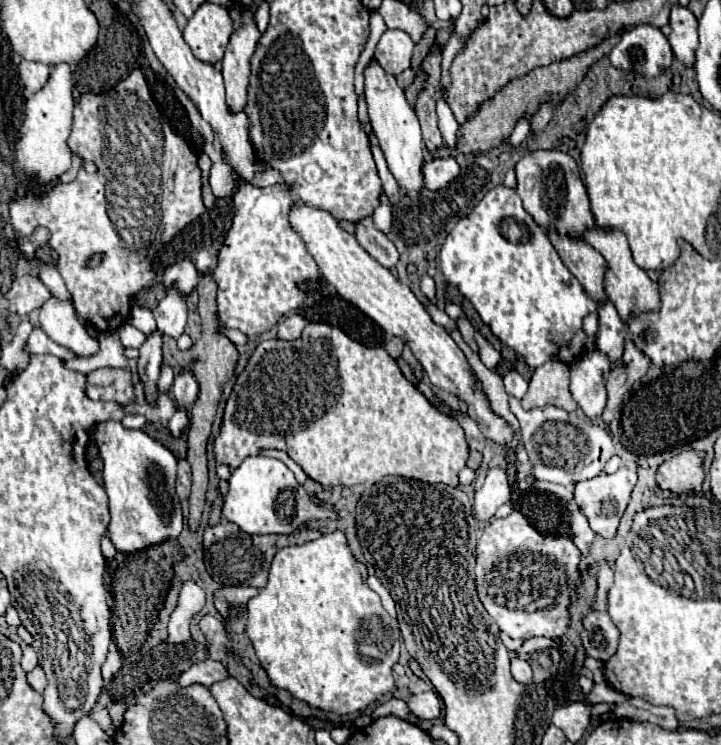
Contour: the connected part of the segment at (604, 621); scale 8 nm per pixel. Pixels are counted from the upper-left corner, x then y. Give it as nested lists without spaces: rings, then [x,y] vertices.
[[[592,610],[584,618],[584,630],[586,632],[582,632],[582,644],[588,656],[598,662],[606,662],[616,654],[620,630],[612,624],[608,612]]]

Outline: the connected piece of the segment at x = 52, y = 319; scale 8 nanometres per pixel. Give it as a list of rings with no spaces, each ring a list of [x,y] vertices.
[[[50,298],[40,308],[40,326],[56,344],[72,350],[76,356],[98,354],[100,344],[78,322],[74,306],[60,298]]]

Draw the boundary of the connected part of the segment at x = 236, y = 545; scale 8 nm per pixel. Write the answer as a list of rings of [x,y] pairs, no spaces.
[[[222,520],[220,524],[206,528],[206,532],[204,532],[204,564],[206,564],[208,574],[218,584],[262,588],[262,586],[266,586],[266,580],[268,580],[270,562],[280,548],[292,546],[292,544],[304,544],[308,540],[316,540],[318,536],[322,536],[322,532],[316,528],[308,528],[308,526],[300,526],[298,532],[294,532],[294,534],[250,536],[250,534],[242,532],[236,524]]]

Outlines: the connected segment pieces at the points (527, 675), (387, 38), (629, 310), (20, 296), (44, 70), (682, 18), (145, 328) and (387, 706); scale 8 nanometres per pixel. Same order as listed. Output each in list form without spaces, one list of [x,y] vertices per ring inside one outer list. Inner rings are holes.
[[[512,658],[512,676],[520,684],[532,684],[532,668],[520,658]]]
[[[386,30],[374,50],[374,58],[384,72],[398,76],[402,70],[410,68],[412,48],[414,42],[404,30]]]
[[[592,228],[584,234],[584,240],[596,248],[608,262],[608,272],[606,272],[606,294],[608,300],[616,306],[620,318],[628,322],[630,318],[642,314],[642,312],[652,312],[660,310],[660,292],[658,292],[658,282],[654,282],[646,270],[638,268],[632,260],[632,252],[628,246],[628,240],[622,232],[618,230],[604,230],[604,228]]]
[[[22,276],[14,278],[12,288],[4,298],[10,302],[10,310],[16,314],[30,314],[32,310],[40,308],[48,298],[48,288],[34,276]]]
[[[22,60],[18,70],[20,70],[20,78],[22,78],[24,86],[30,92],[38,92],[48,82],[48,78],[50,78],[50,66],[42,64],[42,62]]]
[[[676,6],[670,14],[670,46],[684,66],[694,66],[696,60],[696,48],[698,48],[698,20],[694,14],[690,14],[688,8]]]
[[[134,304],[132,310],[130,310],[128,322],[130,322],[134,328],[138,328],[140,332],[144,332],[144,334],[150,334],[150,332],[156,330],[156,322],[154,322],[152,310],[150,310],[150,308],[144,308],[144,306],[136,306],[136,304]]]
[[[390,698],[388,702],[384,702],[384,704],[380,704],[380,706],[376,706],[372,710],[372,718],[374,720],[380,718],[380,716],[386,716],[386,714],[394,714],[394,716],[398,716],[402,720],[414,720],[412,714],[410,714],[408,704],[404,700],[400,700],[400,698]]]

